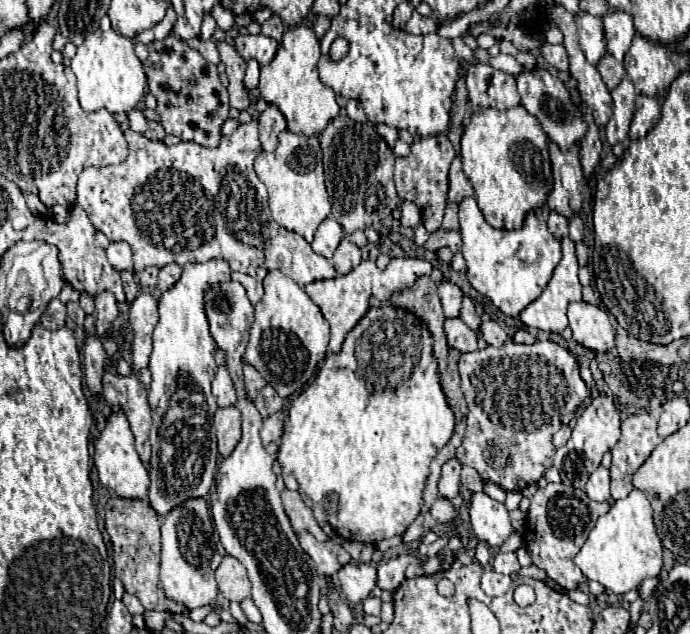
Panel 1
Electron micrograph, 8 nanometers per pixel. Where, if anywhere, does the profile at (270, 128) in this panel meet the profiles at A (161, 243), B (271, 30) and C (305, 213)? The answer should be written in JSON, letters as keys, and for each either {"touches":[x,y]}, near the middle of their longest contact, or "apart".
{"A":{"touches":[258,134]},"B":"apart","C":{"touches":[277,142]}}

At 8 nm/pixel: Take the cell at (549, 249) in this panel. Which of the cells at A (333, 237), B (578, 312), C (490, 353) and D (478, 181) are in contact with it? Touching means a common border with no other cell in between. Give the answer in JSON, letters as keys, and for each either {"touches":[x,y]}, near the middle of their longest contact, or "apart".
{"A":"apart","B":"apart","C":"apart","D":{"touches":[496,227]}}

